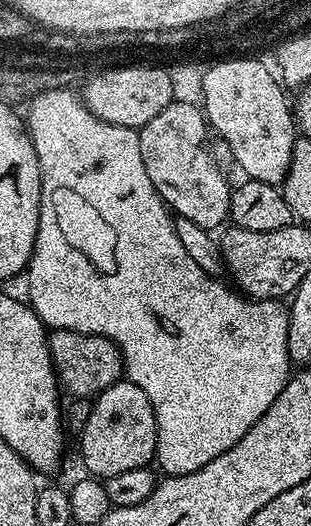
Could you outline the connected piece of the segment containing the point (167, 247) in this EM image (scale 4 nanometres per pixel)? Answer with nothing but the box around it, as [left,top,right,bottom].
[24,88,292,476]

